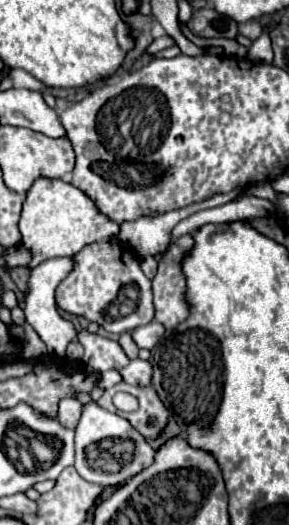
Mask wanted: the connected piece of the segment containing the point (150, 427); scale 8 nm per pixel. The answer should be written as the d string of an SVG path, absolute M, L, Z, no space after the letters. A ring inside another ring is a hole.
M119 382L117 386L105 390L103 398L97 400L97 404L109 412L115 412L119 416L123 416L125 420L129 420L145 438L157 438L159 432L165 428L167 424L167 408L165 404L161 402L159 394L155 392L153 386L147 386L147 388L141 388L141 386L131 386L127 382ZM115 392L129 392L133 394L137 400L139 400L139 408L135 412L121 412L113 406L111 398Z

